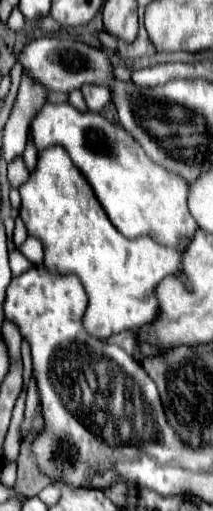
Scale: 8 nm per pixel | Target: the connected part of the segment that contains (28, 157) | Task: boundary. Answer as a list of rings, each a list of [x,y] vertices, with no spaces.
[[[30,130],[28,144],[26,144],[26,150],[24,150],[24,160],[26,160],[26,166],[30,170],[34,170],[34,166],[36,166],[36,156],[38,156],[38,150],[34,146],[34,136],[32,136],[32,130]]]

